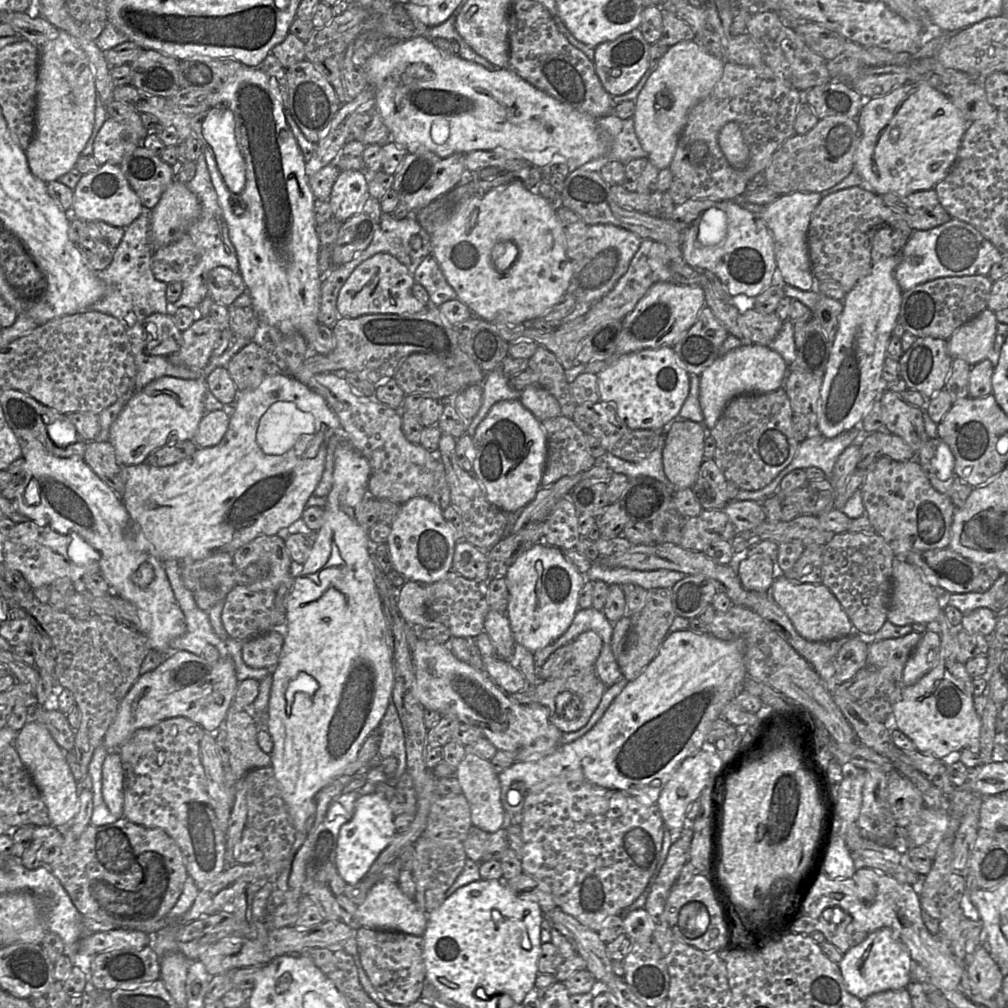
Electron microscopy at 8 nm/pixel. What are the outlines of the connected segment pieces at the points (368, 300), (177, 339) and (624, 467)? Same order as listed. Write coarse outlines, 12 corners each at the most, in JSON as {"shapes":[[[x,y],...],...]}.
{"shapes":[[[363,261],[337,296],[338,319],[425,309],[407,267]],[[171,315],[144,321],[145,353],[168,356],[182,332]],[[665,437],[640,461],[606,452],[601,459],[614,473],[652,477],[675,492],[663,469]]]}

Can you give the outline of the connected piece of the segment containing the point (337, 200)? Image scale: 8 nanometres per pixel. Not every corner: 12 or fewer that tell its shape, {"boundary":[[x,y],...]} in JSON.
{"boundary":[[363,171],[339,174],[328,199],[345,222],[369,197]]}

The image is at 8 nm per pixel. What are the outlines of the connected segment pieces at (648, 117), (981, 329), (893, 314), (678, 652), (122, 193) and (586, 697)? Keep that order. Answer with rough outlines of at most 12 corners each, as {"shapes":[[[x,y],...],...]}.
{"shapes":[[[667,50],[635,100],[638,140],[669,168],[690,109],[725,62]],[[985,309],[948,341],[952,358],[971,366],[994,348],[998,320]],[[900,254],[879,261],[844,308],[816,428],[860,426],[882,370],[903,295]],[[670,633],[586,734],[498,774],[657,803],[743,690],[744,643]],[[119,165],[81,177],[71,216],[130,226],[144,211]],[[593,671],[508,694],[539,703],[563,733],[582,728],[606,690]]]}

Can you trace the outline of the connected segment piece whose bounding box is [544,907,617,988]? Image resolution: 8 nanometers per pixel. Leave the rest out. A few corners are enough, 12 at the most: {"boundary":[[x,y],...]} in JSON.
{"boundary":[[559,907],[544,914],[572,933],[598,988],[617,976],[596,931]]}

